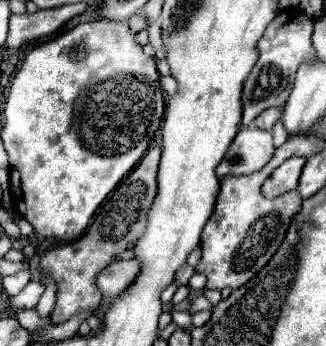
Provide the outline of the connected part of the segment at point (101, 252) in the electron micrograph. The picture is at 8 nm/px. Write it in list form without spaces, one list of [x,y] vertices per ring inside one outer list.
[[[150,147],[128,177],[114,189],[114,193],[98,209],[90,229],[76,241],[58,245],[54,251],[42,255],[40,271],[56,283],[56,305],[50,315],[52,323],[64,323],[80,311],[98,311],[102,295],[96,289],[96,275],[108,267],[122,251],[130,249],[142,235],[146,213],[156,197],[156,171],[160,163],[160,147]]]

